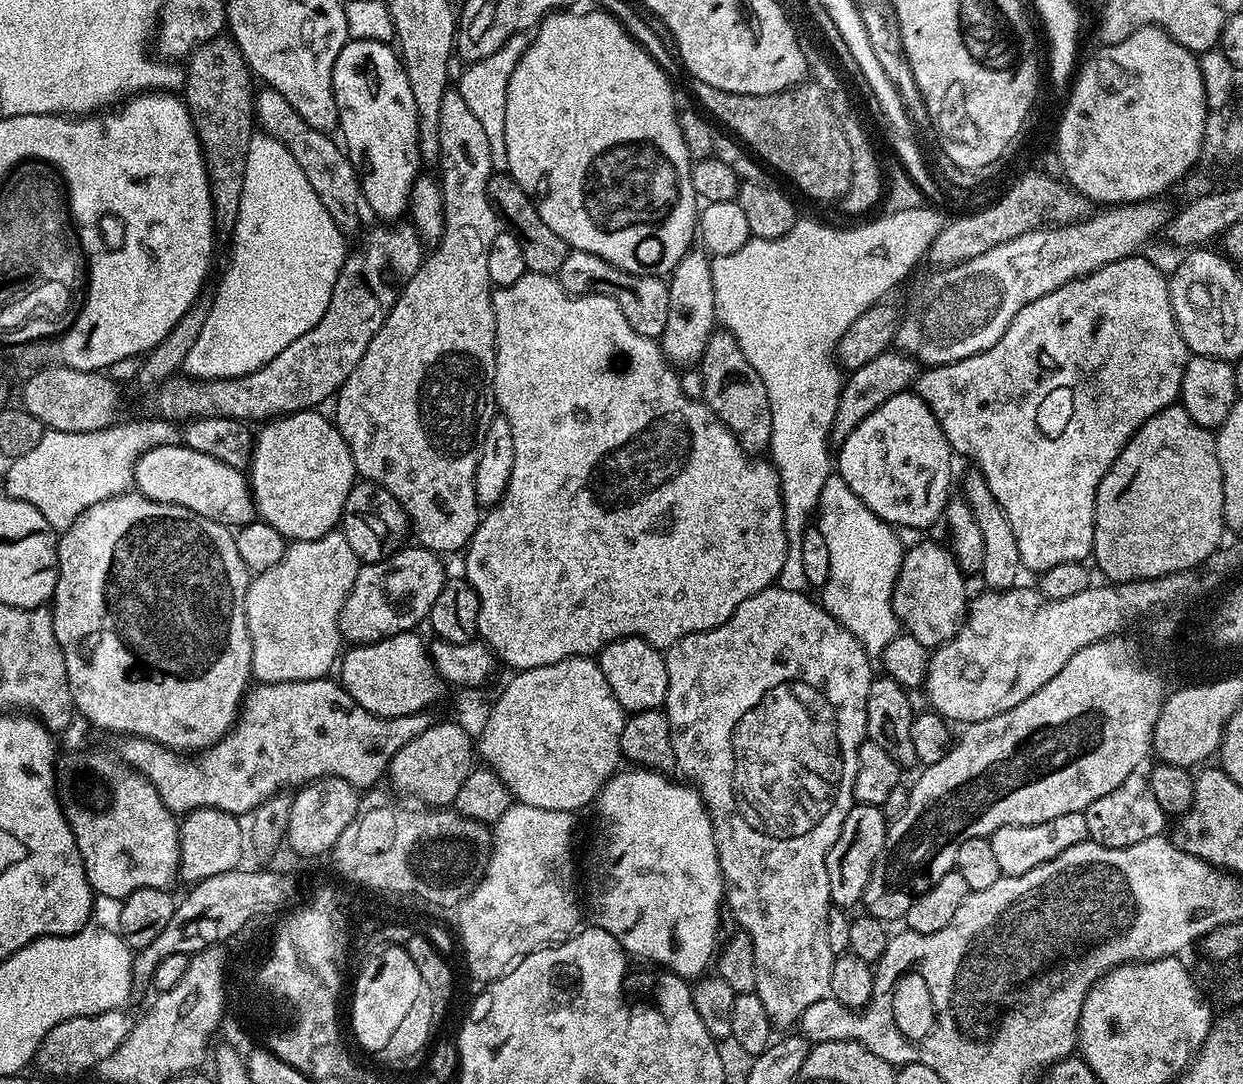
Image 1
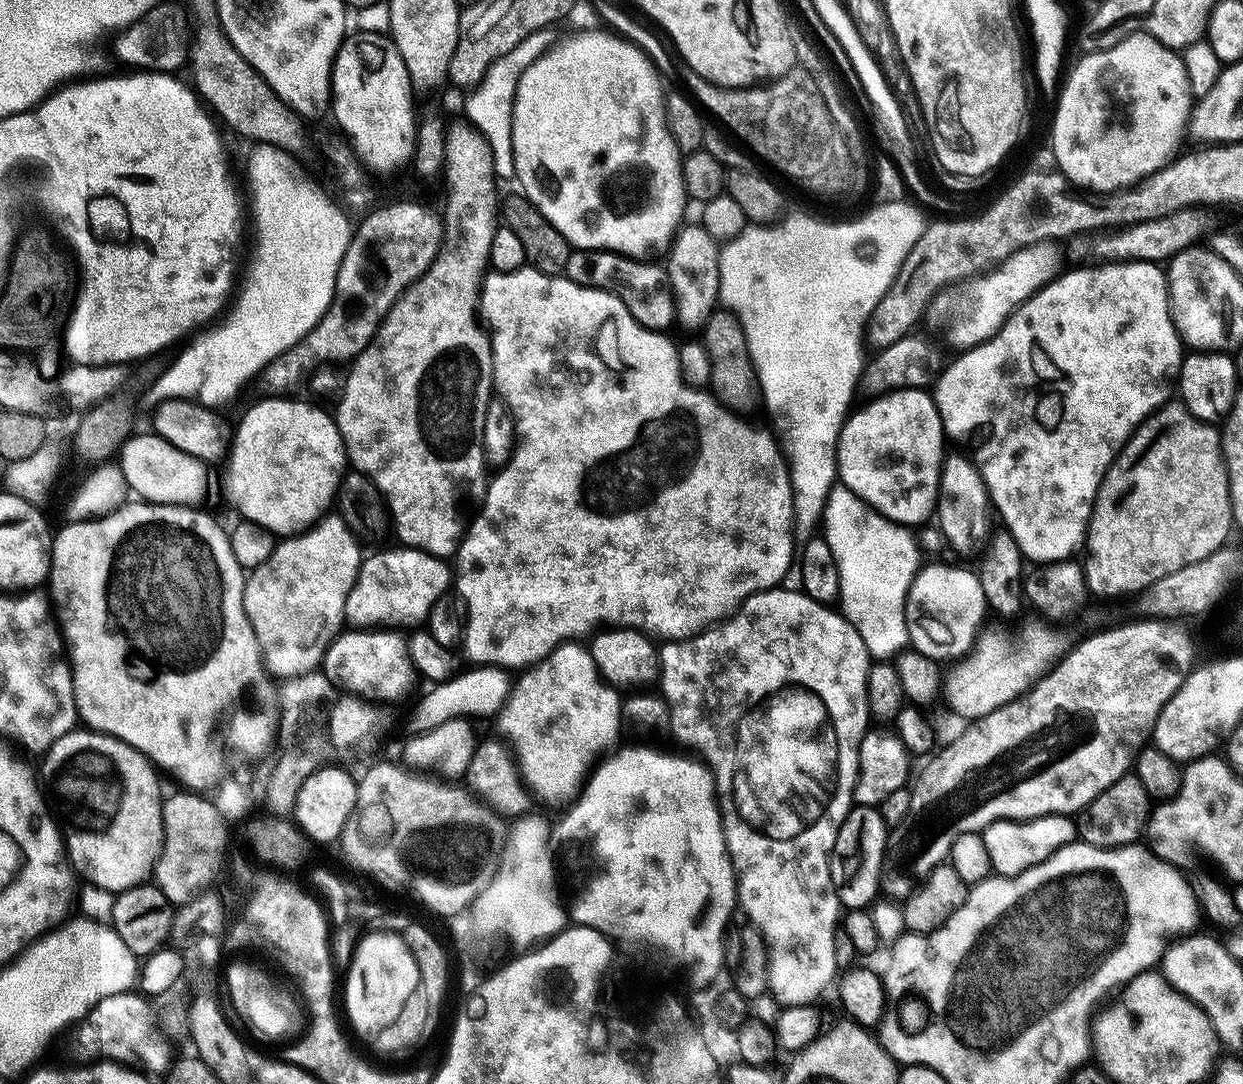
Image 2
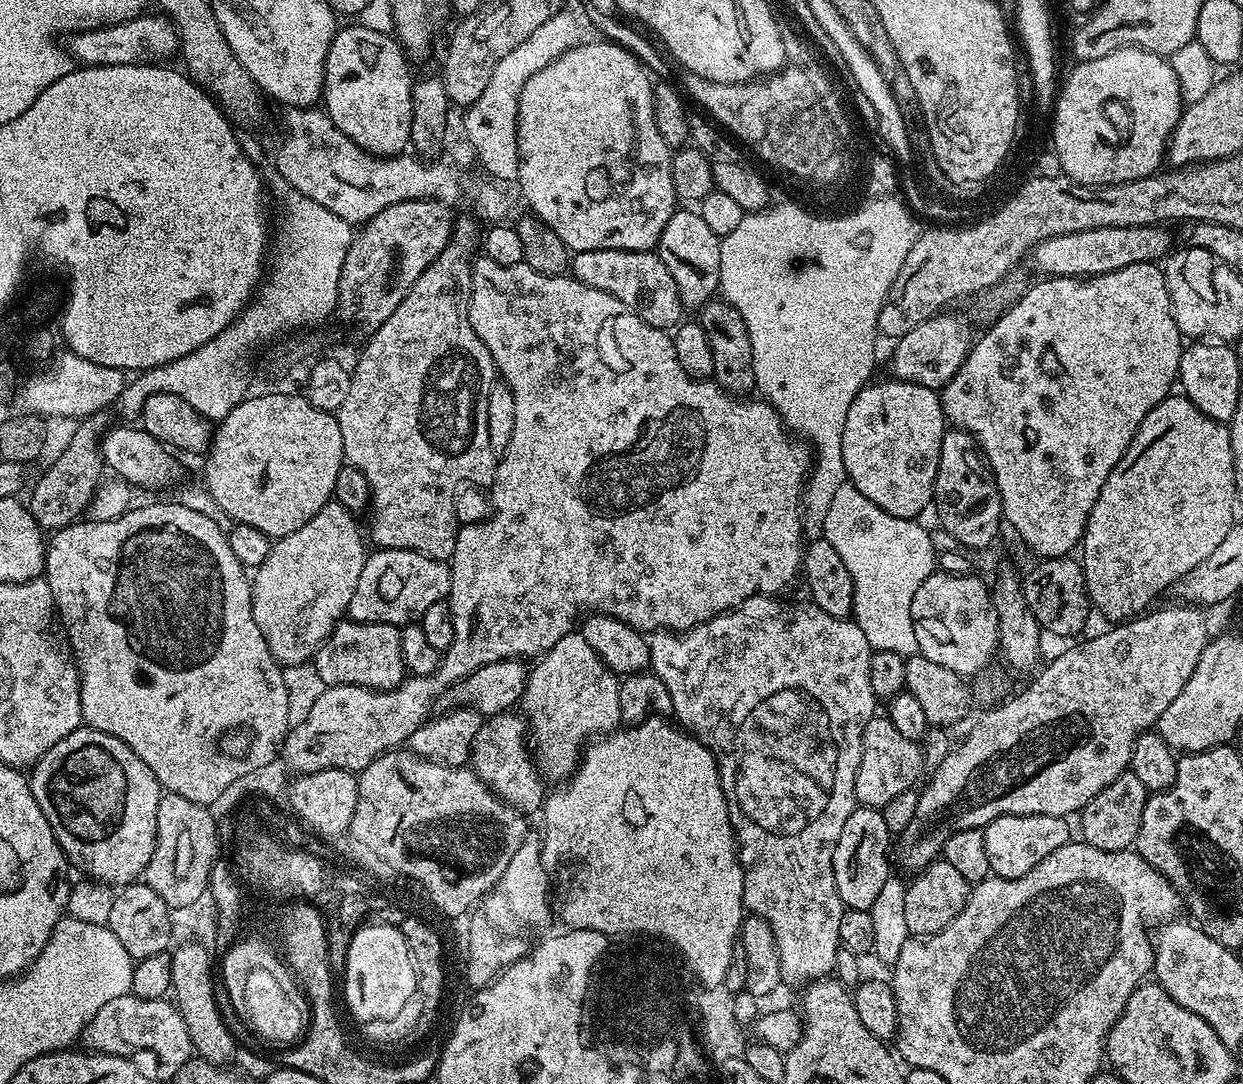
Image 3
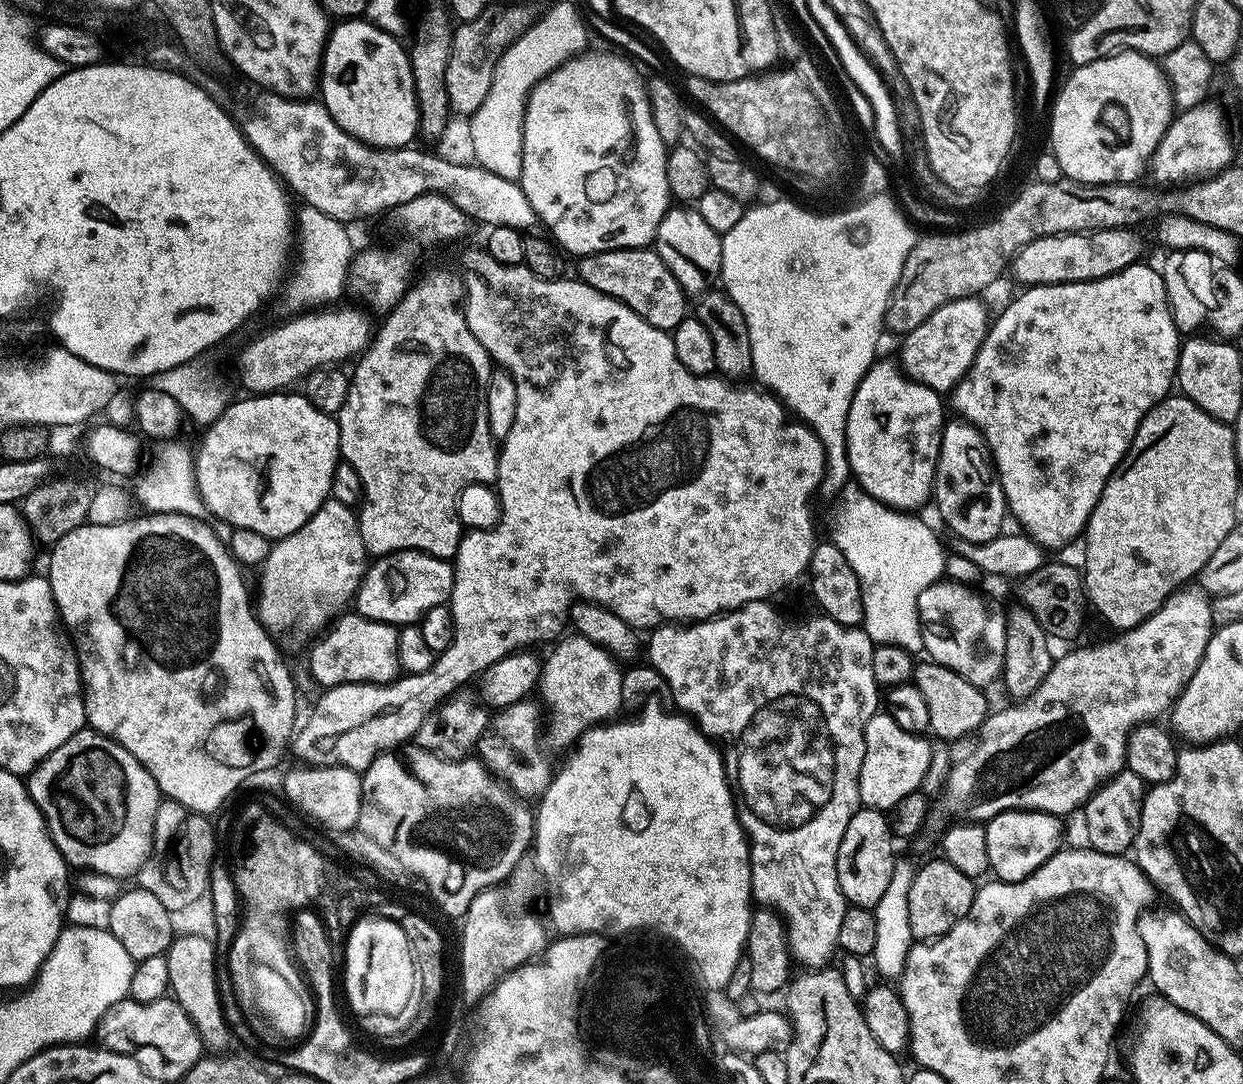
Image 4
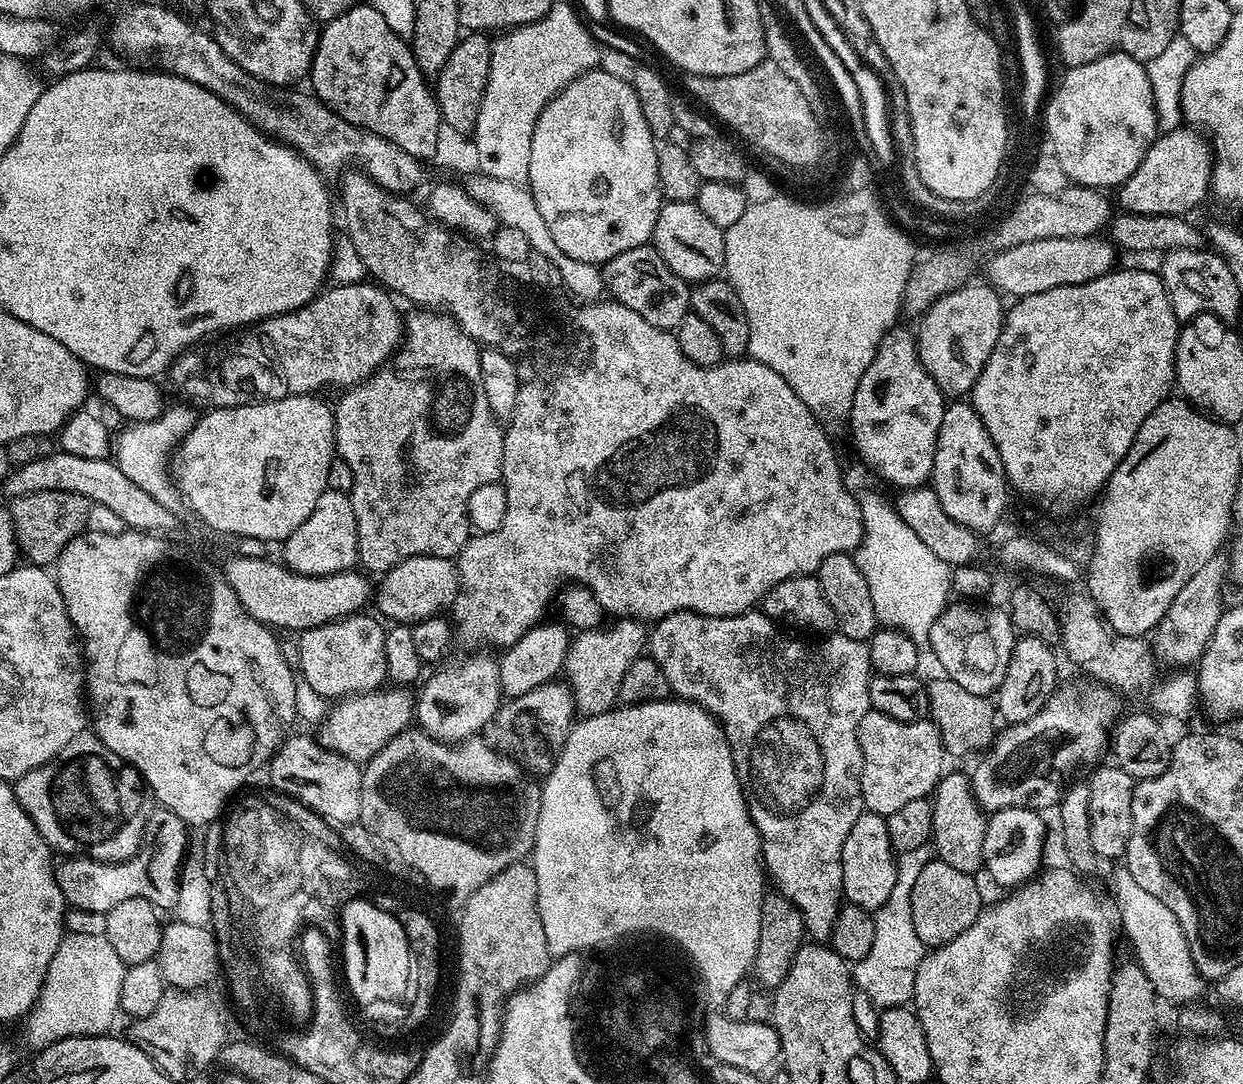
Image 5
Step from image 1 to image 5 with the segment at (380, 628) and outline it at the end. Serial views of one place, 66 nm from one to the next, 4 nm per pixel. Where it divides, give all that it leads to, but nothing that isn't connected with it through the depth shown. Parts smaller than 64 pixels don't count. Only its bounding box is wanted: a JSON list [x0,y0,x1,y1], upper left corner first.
[374,556,460,626]

